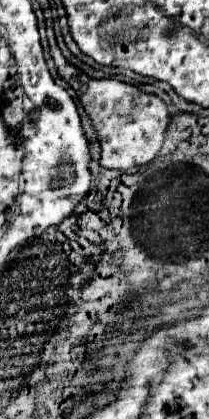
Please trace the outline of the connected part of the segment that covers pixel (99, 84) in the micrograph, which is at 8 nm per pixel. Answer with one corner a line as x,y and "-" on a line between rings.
51,50
51,56
55,60
59,76
71,84
71,88
77,92
77,98
81,100
85,112
93,120
93,126
95,126
95,132
97,132
97,138
101,144
99,164
125,172
135,166
153,162
165,142
167,130
173,120
169,116
167,104
159,96
143,94
143,92
139,92
131,98
121,98
121,96
129,96
129,94
119,94
119,80
89,78
77,66
67,62
65,56
61,54
61,50

